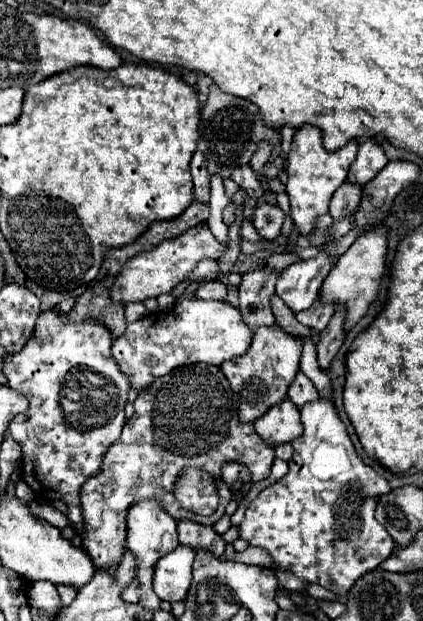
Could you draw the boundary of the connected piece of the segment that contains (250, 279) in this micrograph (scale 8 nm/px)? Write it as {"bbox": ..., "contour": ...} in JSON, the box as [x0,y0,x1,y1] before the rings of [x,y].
{"bbox":[239,266,279,332],"contour":[[[253,266],[251,272],[243,274],[243,282],[239,286],[239,312],[251,332],[261,326],[275,324],[269,298],[275,294],[277,278],[279,274],[265,266]]]}

